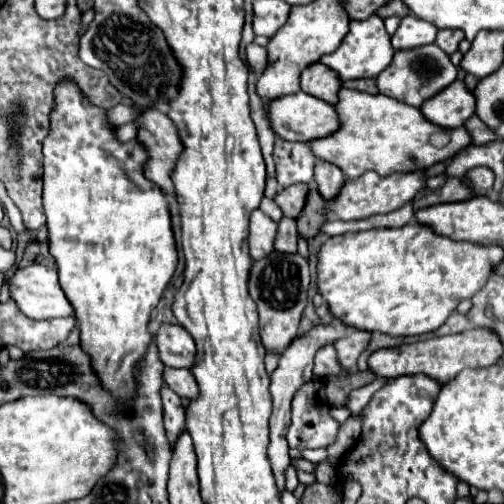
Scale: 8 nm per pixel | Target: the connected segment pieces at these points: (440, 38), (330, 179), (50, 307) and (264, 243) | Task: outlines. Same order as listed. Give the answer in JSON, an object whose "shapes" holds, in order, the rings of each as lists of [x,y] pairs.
{"shapes":[[[[441,32],[437,34],[437,46],[449,54],[453,54],[457,48],[459,48],[459,42],[463,40],[465,36],[461,36],[461,32]]],[[[317,160],[317,164],[315,164],[315,182],[317,182],[317,188],[319,188],[319,192],[325,200],[331,200],[333,196],[337,196],[341,184],[343,184],[341,180],[345,180],[345,176],[335,164],[329,164],[325,160],[323,162]]],[[[43,264],[17,268],[7,282],[11,300],[25,316],[33,320],[73,316],[73,308],[59,286],[55,268]]],[[[259,208],[251,212],[249,222],[249,254],[251,258],[265,258],[269,252],[273,252],[273,240],[277,234],[277,222],[273,222],[267,214],[263,214]]]]}

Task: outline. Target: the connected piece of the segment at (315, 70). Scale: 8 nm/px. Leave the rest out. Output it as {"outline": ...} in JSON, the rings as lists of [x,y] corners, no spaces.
{"outline":[[[321,62],[307,66],[301,74],[301,90],[315,98],[321,98],[329,104],[337,104],[339,88],[341,88],[341,80],[339,80],[337,72],[333,72],[331,68],[327,68]]]}

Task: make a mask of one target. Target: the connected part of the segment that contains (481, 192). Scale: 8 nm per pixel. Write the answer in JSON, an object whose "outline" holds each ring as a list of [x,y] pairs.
{"outline":[[[473,168],[465,176],[465,182],[473,188],[477,196],[485,196],[487,190],[491,190],[493,180],[495,180],[495,174],[491,172],[491,168]]]}

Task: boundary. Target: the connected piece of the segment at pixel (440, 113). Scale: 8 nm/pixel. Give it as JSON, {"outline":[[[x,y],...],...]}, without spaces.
{"outline":[[[455,80],[449,88],[423,102],[421,112],[427,120],[443,128],[459,128],[475,114],[475,96],[463,80]]]}

